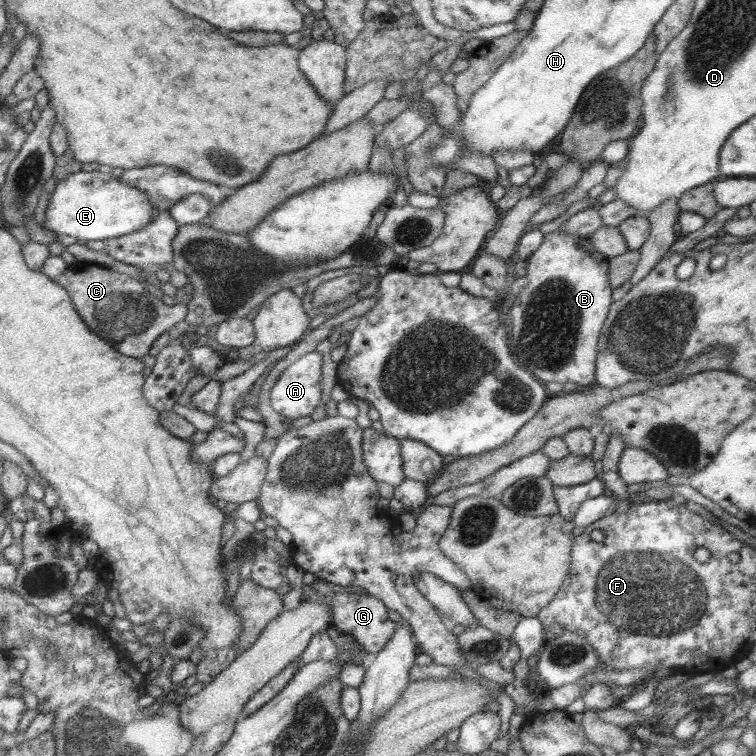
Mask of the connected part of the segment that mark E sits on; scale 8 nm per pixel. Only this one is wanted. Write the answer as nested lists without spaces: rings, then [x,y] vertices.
[[[79,171],[56,182],[45,211],[45,229],[57,236],[66,235],[86,242],[105,242],[139,230],[149,224],[157,213],[158,208],[149,202],[143,191],[121,184],[111,172]]]

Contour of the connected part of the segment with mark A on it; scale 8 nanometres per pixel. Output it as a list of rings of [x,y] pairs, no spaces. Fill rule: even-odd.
[[[307,352],[276,378],[269,390],[270,407],[281,416],[309,416],[321,400],[321,354]]]

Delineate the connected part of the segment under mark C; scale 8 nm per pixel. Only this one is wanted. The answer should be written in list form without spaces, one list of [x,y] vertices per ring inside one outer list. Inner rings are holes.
[[[74,263],[54,281],[67,291],[74,309],[91,332],[108,342],[118,353],[134,359],[147,355],[155,338],[186,315],[185,303],[164,304],[145,289],[143,282],[104,266]]]

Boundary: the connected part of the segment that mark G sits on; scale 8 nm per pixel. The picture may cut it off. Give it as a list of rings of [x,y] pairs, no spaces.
[[[305,584],[302,587],[302,597],[300,600],[305,602],[320,602],[320,604],[326,604],[330,608],[331,613],[331,625],[341,632],[345,632],[354,637],[361,648],[365,652],[372,652],[375,654],[378,650],[381,650],[385,643],[393,636],[393,628],[396,623],[389,619],[387,613],[388,608],[373,595],[367,592],[353,593],[353,592],[331,592],[329,596],[325,597],[311,590],[309,584]]]

